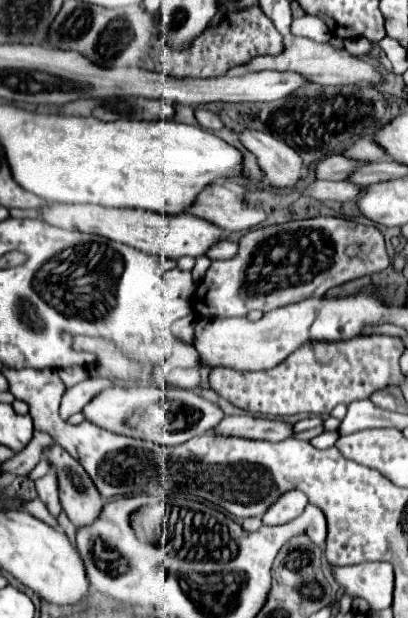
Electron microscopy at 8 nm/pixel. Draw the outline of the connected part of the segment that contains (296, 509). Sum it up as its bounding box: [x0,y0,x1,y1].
[262,491,308,525]

